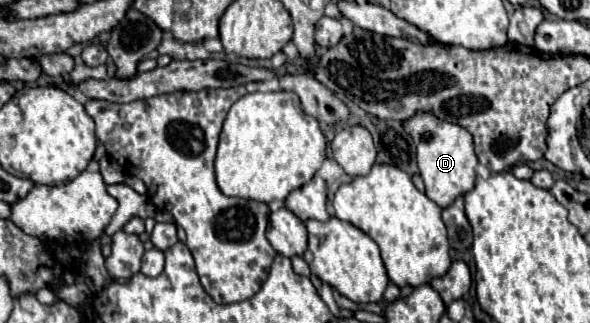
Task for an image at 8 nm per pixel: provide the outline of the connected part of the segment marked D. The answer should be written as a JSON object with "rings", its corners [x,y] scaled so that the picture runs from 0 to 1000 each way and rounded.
{"rings":[[[708,347],[685,372],[681,390],[708,458],[708,520],[729,619],[736,619],[746,644],[756,644],[776,607],[786,607],[793,588],[800,588],[810,489],[803,477],[803,427],[786,390],[746,372],[732,347]]]}

